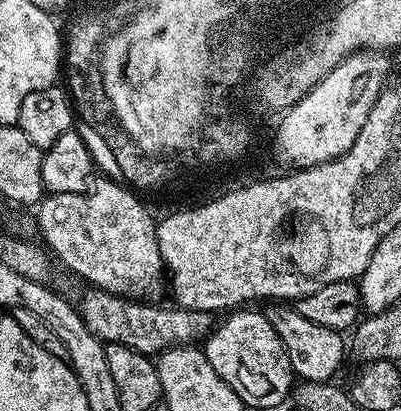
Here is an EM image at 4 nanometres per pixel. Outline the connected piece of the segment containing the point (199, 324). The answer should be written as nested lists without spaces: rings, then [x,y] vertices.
[[[90,287],[87,290],[82,302],[77,302],[77,313],[103,343],[120,343],[124,347],[132,347],[132,351],[161,355],[168,349],[193,346],[212,332],[211,314],[205,309],[165,309],[162,305],[145,305],[147,302],[142,299],[120,297],[106,289]]]

